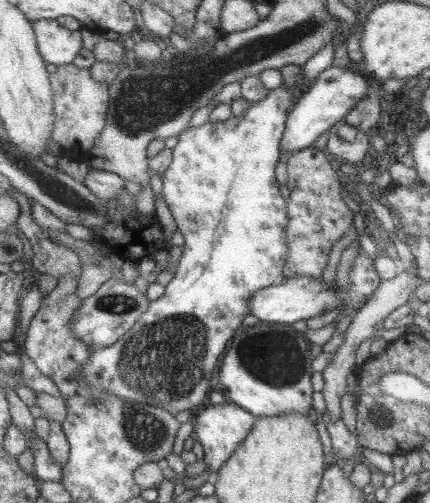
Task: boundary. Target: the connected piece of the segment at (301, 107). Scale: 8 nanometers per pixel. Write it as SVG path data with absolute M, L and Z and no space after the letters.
M332 64L323 69L314 81L302 91L297 103L289 109L279 151L289 155L289 153L292 154L313 146L313 143L324 131L329 130L347 116L349 110L367 95L367 91L369 91L367 74Z

